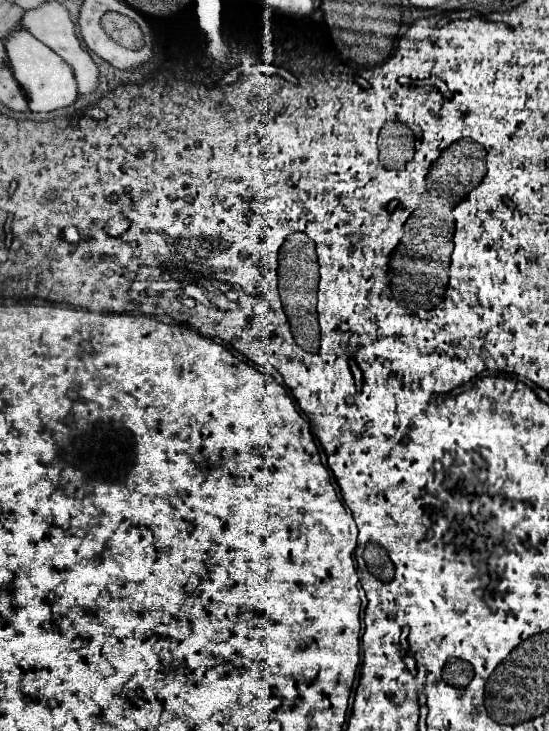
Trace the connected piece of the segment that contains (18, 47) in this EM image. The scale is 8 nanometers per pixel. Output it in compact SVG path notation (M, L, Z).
M16 29L4 41L4 45L10 57L14 77L22 85L32 111L48 113L48 111L64 109L64 107L70 107L78 99L80 93L78 93L78 85L76 85L74 71L70 69L70 65L62 57L58 57L50 47L46 47L36 37L32 37L26 29Z

